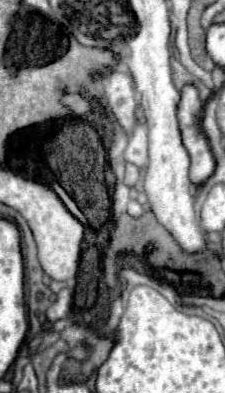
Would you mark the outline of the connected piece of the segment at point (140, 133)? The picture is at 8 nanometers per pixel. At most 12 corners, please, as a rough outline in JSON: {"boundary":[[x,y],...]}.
{"boundary":[[138,124],[128,140],[126,162],[146,168],[146,124]]}

